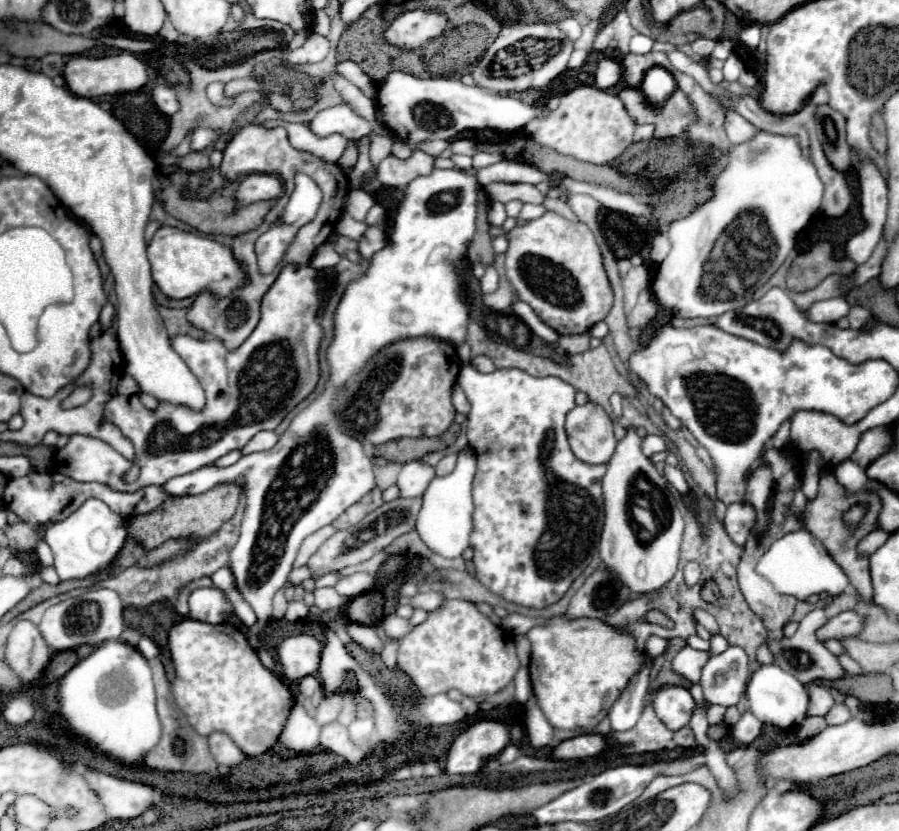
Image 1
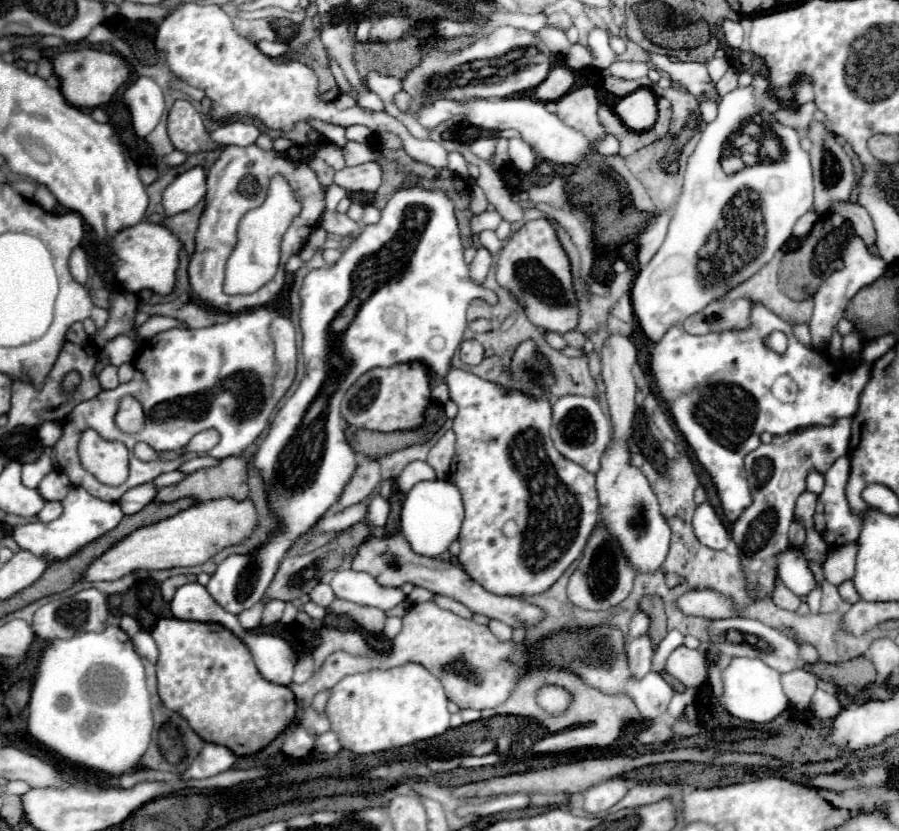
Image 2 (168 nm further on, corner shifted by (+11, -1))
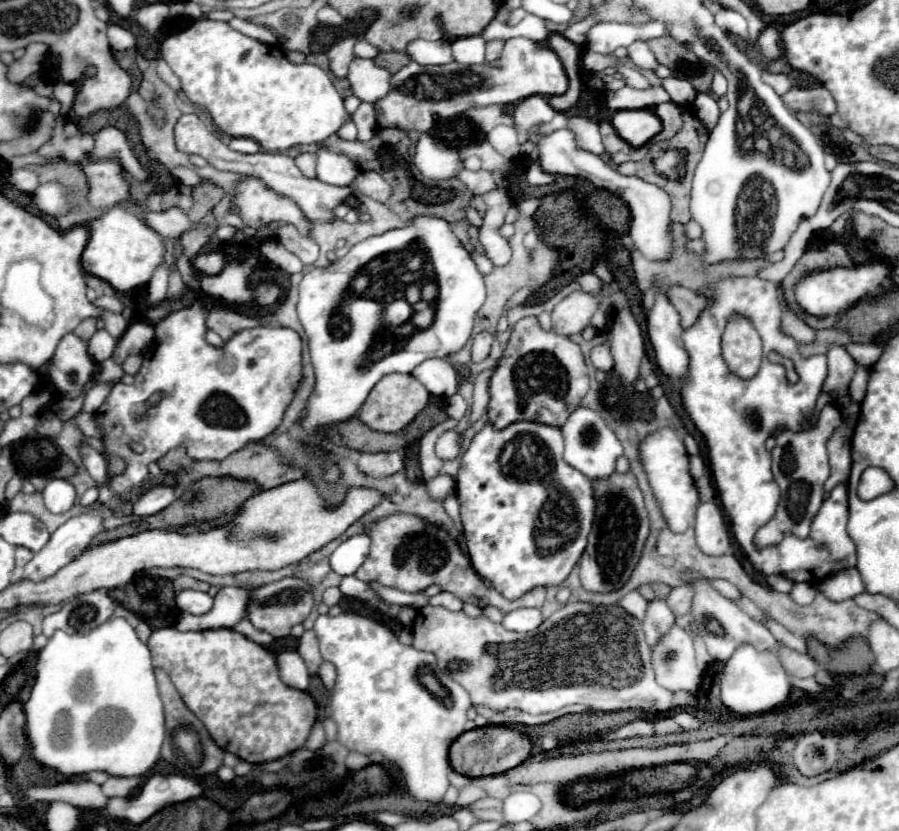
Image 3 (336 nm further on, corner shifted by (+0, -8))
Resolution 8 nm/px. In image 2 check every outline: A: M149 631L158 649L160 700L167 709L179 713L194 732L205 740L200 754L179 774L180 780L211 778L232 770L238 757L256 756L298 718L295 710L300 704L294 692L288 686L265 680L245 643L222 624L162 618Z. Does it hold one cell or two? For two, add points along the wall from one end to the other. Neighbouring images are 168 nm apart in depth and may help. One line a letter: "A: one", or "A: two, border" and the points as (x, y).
A: two, border (205, 743), (208, 741), (225, 745), (238, 756)

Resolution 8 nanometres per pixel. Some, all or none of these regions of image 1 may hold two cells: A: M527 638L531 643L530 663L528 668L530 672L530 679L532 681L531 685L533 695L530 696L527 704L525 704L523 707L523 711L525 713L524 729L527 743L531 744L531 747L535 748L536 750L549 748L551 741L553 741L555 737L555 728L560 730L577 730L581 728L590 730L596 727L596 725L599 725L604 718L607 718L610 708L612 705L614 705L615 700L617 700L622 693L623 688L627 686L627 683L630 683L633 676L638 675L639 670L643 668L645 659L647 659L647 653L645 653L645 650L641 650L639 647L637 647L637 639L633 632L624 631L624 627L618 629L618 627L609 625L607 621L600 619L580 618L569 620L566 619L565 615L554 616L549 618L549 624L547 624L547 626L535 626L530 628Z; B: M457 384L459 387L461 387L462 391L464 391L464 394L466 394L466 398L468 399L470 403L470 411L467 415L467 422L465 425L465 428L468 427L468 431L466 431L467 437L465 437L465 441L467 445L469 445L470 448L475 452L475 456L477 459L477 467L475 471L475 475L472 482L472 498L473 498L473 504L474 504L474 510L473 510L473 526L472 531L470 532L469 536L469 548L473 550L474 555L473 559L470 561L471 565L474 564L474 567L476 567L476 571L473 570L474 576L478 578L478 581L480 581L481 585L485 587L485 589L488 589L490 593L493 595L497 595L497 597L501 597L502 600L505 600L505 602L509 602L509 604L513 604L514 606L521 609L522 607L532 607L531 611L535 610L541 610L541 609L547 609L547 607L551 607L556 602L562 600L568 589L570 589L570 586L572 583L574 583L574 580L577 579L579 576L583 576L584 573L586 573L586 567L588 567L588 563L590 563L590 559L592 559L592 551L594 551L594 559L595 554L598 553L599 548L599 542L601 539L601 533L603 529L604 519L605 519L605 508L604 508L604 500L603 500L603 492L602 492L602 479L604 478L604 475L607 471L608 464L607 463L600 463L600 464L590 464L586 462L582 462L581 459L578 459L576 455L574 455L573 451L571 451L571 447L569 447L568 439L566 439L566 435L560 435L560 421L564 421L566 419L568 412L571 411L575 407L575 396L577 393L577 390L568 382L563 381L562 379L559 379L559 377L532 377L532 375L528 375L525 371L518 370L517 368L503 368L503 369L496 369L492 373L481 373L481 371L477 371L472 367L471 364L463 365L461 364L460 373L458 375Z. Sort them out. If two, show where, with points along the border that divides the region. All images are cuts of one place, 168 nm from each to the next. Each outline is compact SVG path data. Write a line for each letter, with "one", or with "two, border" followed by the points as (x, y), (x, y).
A: two, border (534, 695), (543, 716), (554, 728)
B: one

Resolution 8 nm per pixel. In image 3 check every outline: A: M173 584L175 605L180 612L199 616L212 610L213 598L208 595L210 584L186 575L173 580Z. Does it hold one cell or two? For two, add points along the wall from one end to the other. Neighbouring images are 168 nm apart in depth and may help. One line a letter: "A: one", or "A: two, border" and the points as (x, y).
A: two, border (207, 592), (197, 589), (184, 589), (176, 594)

